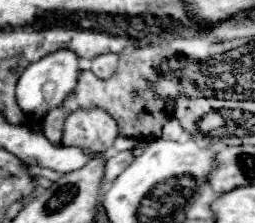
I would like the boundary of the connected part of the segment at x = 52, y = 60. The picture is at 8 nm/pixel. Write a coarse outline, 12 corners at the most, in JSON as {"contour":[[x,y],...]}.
{"contour":[[59,49],[17,81],[17,103],[37,121],[73,93],[77,55]]}

